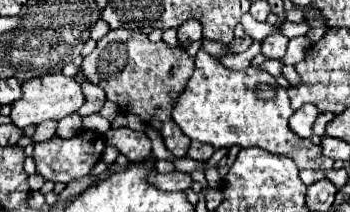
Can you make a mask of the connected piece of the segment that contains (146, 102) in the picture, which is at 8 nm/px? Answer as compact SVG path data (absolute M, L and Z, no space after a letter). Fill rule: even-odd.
M111 29L97 41L95 51L83 59L81 69L91 83L105 91L107 101L117 103L125 109L125 113L135 113L143 119L152 119L154 115L154 128L161 131L167 149L175 157L187 155L191 139L170 117L174 100L179 93L183 93L187 79L193 73L193 59L185 53L185 49L169 49L163 41L151 43L147 35L139 31ZM161 97L165 101L161 101Z

